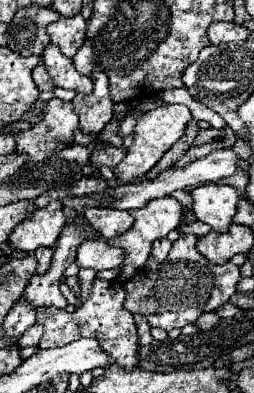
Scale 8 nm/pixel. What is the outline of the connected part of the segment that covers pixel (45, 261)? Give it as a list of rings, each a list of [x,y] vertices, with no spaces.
[[[41,247],[41,249],[37,249],[33,255],[35,255],[37,261],[39,261],[39,265],[37,265],[37,273],[45,273],[45,271],[49,269],[49,263],[51,263],[51,257],[53,257],[53,249],[49,249],[49,247]]]

